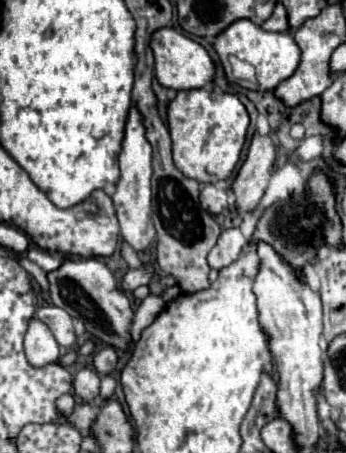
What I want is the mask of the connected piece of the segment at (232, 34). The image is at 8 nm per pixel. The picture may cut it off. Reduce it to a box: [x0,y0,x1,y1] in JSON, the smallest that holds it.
[214,20,300,92]

